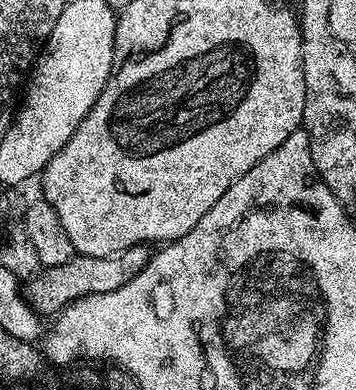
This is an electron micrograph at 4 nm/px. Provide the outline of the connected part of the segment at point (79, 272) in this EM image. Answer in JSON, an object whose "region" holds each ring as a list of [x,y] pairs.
{"region":[[[147,245],[131,246],[121,254],[106,256],[86,256],[73,253],[66,264],[45,266],[32,275],[26,282],[26,297],[33,310],[41,316],[55,316],[64,310],[74,300],[82,300],[82,296],[94,296],[102,292],[114,292],[122,288],[122,284],[130,284],[142,268],[146,268],[150,257]]]}

